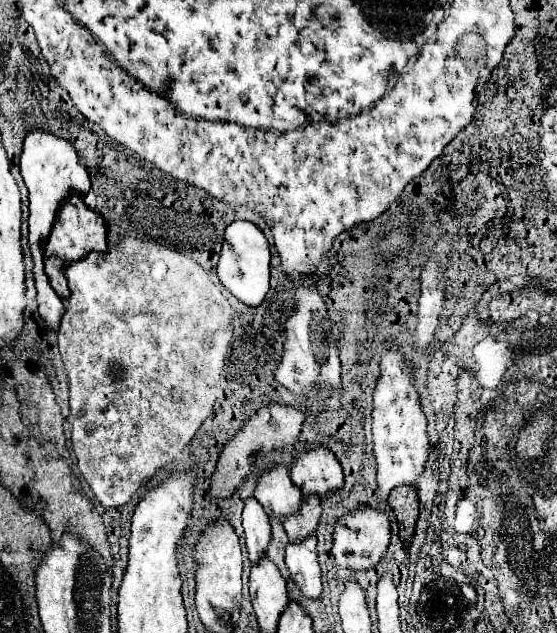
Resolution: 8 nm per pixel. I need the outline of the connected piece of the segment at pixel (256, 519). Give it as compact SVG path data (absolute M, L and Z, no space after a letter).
M255 497L245 501L243 509L243 529L245 529L245 545L249 551L249 561L255 563L261 553L267 551L271 541L271 523L265 509L259 505Z

